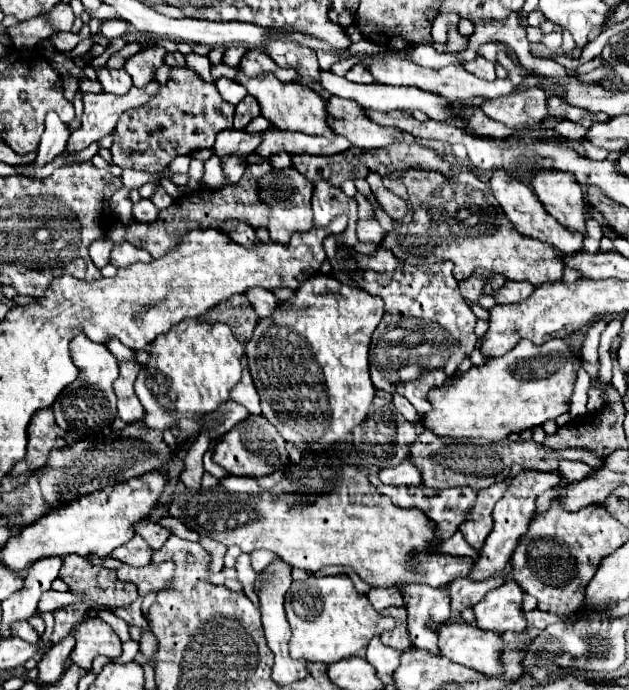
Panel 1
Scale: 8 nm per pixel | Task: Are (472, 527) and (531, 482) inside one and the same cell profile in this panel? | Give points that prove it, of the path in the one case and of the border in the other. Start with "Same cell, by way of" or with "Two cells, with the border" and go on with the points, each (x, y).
Two cells, with the border (479, 554), (488, 535), (493, 531), (492, 515), (496, 503), (506, 493), (512, 477), (516, 477), (518, 473), (524, 470)

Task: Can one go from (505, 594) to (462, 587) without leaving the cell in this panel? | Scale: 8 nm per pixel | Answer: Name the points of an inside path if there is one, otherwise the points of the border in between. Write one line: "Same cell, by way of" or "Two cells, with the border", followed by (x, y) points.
Two cells, with the border (472, 608), (476, 603), (479, 603), (490, 591), (492, 591), (492, 589), (498, 588), (500, 587), (500, 585), (503, 585), (507, 581), (508, 577)

